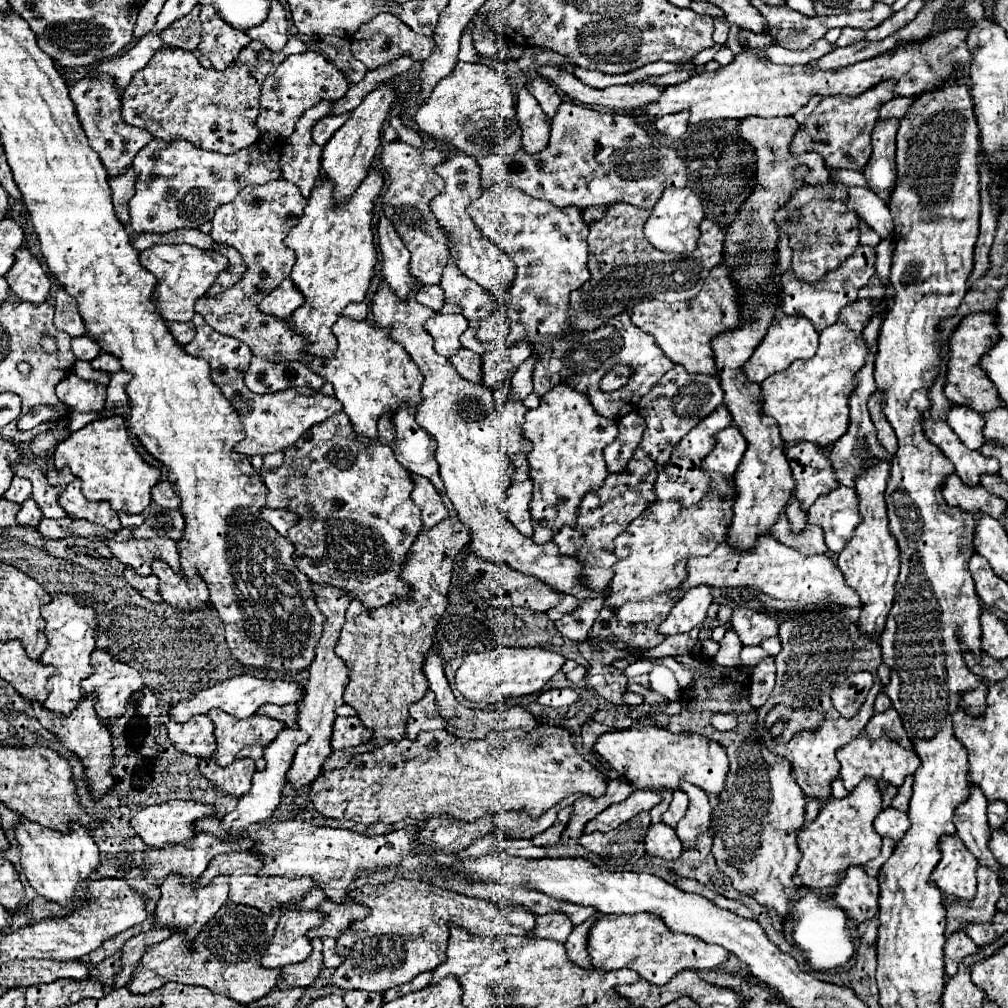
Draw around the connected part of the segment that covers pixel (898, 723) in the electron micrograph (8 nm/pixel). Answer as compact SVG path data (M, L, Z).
M888 708L876 716L870 718L870 722L864 728L868 738L878 738L878 736L894 736L894 740L898 740L904 748L914 748L912 740L908 738L902 720L898 716L898 712L894 708Z

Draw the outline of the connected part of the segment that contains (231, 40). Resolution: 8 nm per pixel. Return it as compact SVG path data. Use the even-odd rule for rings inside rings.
M204 6L200 12L202 36L198 50L212 62L216 70L226 70L230 62L238 56L238 52L250 42L246 32L238 32L230 28L212 6Z

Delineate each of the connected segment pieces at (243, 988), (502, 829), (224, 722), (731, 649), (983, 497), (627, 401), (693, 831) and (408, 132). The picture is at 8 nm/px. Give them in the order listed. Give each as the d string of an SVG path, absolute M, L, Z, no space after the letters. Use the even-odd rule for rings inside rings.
M224 904L216 916L212 916L202 932L194 938L194 944L186 944L186 936L182 932L174 932L168 940L154 944L146 950L140 966L132 974L128 988L134 994L152 992L166 982L182 982L206 986L214 994L232 996L240 1004L252 1004L272 990L278 988L282 980L280 968L262 968L260 960L270 946L278 922L278 914L264 914L258 908L242 906L242 904Z
M568 796L566 800L562 800L560 804L556 804L554 808L546 810L542 816L532 818L526 812L514 810L508 812L506 818L502 822L498 822L498 828L492 832L498 840L502 840L502 836L514 836L514 838L532 838L538 832L544 832L546 828L550 828L558 816L558 812L566 806L570 806L576 800L576 796Z
M212 708L208 716L214 722L214 736L218 742L218 750L214 754L218 766L230 764L244 746L270 744L284 728L280 720L262 714L254 714L254 718L240 720L222 712L220 708Z
M726 630L724 638L720 642L720 650L714 656L714 660L720 666L738 666L740 664L740 650L742 650L740 636L734 630Z
M950 474L944 480L942 494L946 504L962 506L962 510L966 512L970 512L970 508L982 508L982 512L988 512L990 516L1000 518L1000 514L1006 510L1006 500L990 494L982 484L976 484L976 486L964 484L958 474Z
M492 184L482 190L482 196L478 200L474 200L466 208L466 212L478 226L480 234L486 240L492 240L494 244L498 244L516 264L516 278L502 300L508 306L508 322L510 322L510 332L506 342L514 344L522 338L530 338L532 350L538 352L538 362L536 362L534 376L532 376L534 390L538 392L538 396L544 396L550 388L554 388L554 384L564 382L570 388L586 394L590 398L594 410L598 410L602 416L620 420L622 416L634 412L638 408L640 398L658 384L662 374L666 374L670 368L674 368L674 362L664 356L664 352L658 348L658 344L654 342L654 338L650 334L642 332L640 328L636 328L630 322L628 312L622 312L622 316L614 316L614 320L610 320L610 324L606 324L590 334L574 334L574 330L570 326L569 295L572 290L580 288L590 278L590 272L586 266L588 224L586 224L586 220L582 220L582 210L574 208L574 206L558 208L546 200L536 200L536 198L528 196L526 192L520 192L514 186ZM618 364L626 364L632 368L632 376L628 378L628 382L620 390L614 390L614 392L600 390L600 380Z
M682 784L682 790L690 798L690 806L688 806L686 816L676 826L676 834L684 842L684 848L688 850L688 848L692 848L696 844L700 834L706 834L710 830L712 804L710 804L708 796L702 790L694 788L692 784Z
M398 116L392 117L389 124L398 132L398 138L408 144L412 144L414 148L420 148L424 144L424 140L419 133L412 128L402 124L402 121Z

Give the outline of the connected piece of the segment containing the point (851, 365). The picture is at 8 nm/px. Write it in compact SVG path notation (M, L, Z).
M856 300L842 308L838 320L822 330L822 344L810 360L798 360L784 372L766 378L762 388L762 414L778 422L784 440L784 450L790 450L802 440L818 448L834 444L848 430L848 396L854 388L854 374L864 366L868 348L860 334L868 320L880 310L880 302Z

